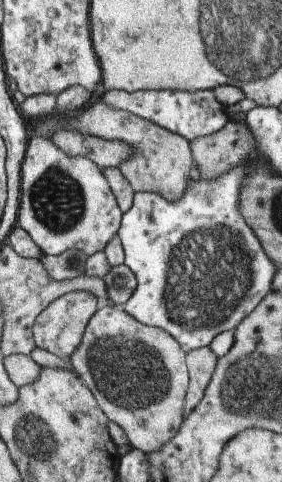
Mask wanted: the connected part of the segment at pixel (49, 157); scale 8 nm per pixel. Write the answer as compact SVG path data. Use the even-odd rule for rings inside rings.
M36 134L30 137L21 165L20 189L16 225L30 234L45 255L60 255L66 250L77 249L91 256L104 251L109 240L118 234L123 212L102 170L87 157L67 156L51 139Z

